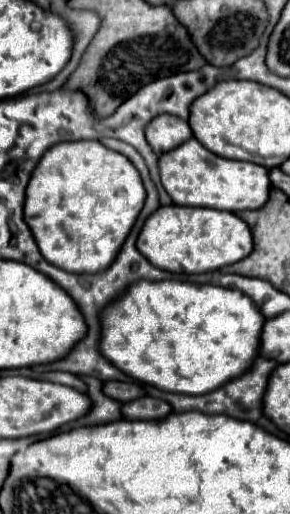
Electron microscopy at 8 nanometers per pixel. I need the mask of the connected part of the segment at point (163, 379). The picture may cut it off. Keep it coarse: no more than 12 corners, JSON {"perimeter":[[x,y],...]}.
{"perimeter":[[138,281],[100,351],[132,379],[202,395],[258,357],[238,289]]}

